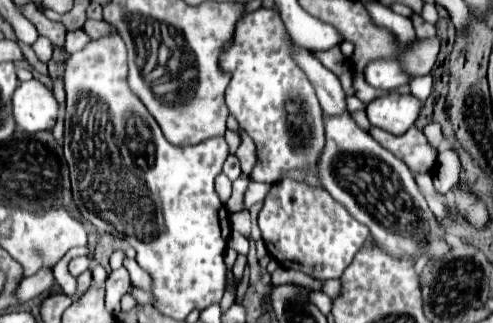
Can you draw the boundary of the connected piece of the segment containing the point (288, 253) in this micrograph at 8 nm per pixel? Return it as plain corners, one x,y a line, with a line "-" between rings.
279,180
273,184
259,212
259,228
267,252
279,260
283,268
301,270
315,280
341,278
357,250
367,242
369,230
347,214
347,208
331,198
323,188
309,184

